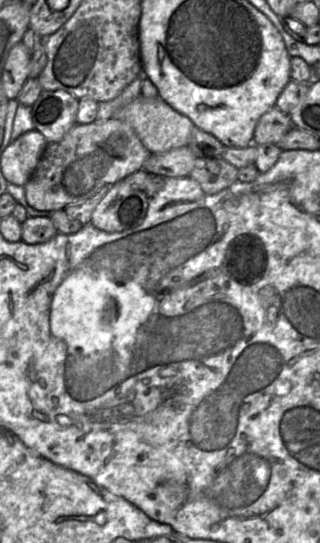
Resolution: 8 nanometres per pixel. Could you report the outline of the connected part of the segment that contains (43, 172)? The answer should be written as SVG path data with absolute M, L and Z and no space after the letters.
M110 118L105 121L95 120L89 124L77 123L60 141L47 145L33 174L23 186L26 201L39 211L63 210L68 205L82 203L102 188L111 187L131 173L142 169L150 154L132 127L123 121Z

